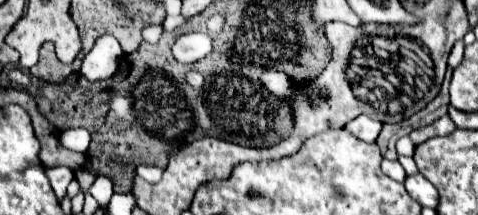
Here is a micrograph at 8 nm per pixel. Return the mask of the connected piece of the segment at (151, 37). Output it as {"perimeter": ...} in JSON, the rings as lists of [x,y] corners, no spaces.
{"perimeter":[[[147,23],[143,29],[141,29],[141,35],[147,43],[157,43],[159,37],[161,37],[161,25],[155,25],[155,23]]]}

